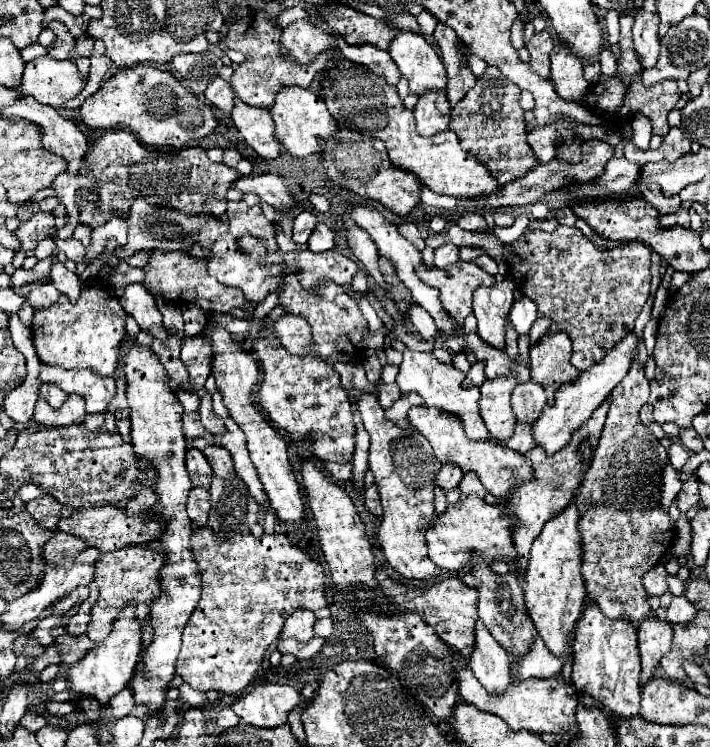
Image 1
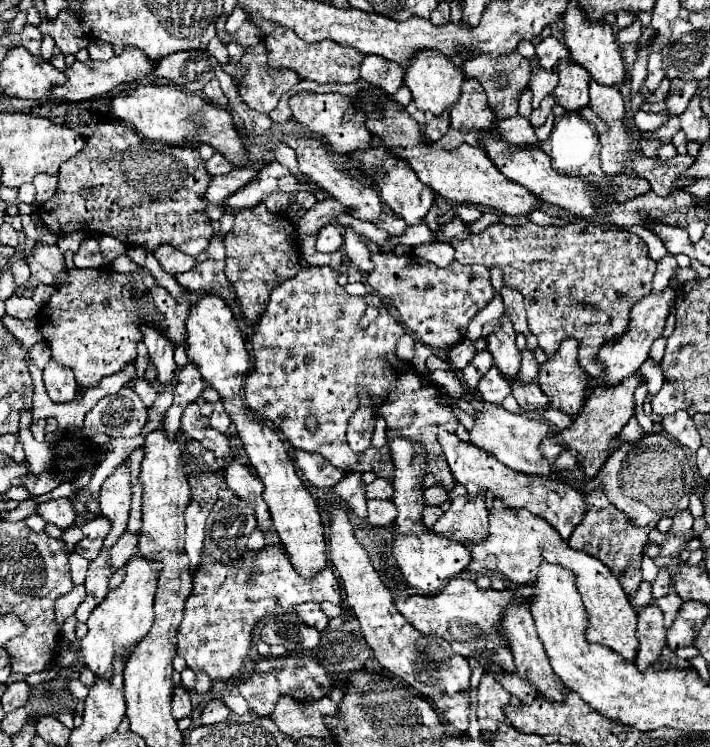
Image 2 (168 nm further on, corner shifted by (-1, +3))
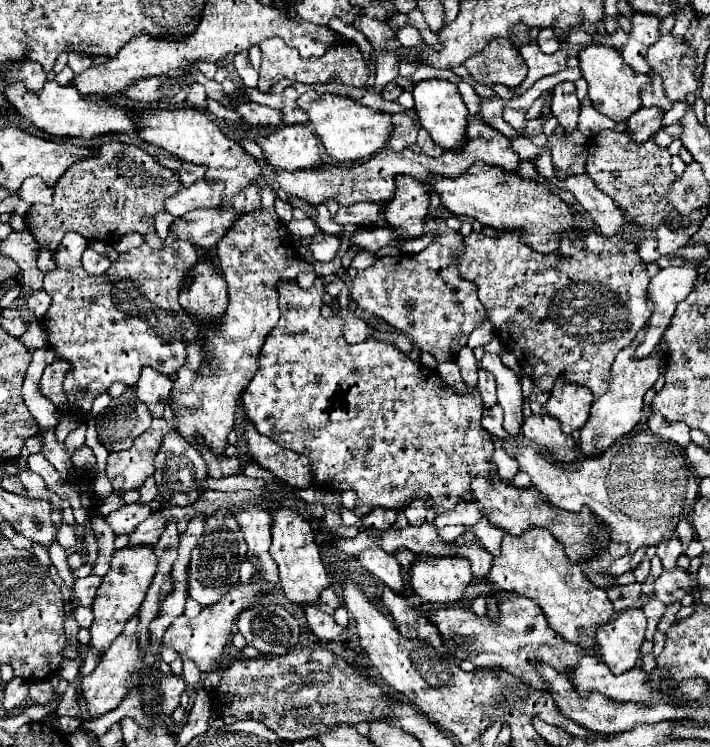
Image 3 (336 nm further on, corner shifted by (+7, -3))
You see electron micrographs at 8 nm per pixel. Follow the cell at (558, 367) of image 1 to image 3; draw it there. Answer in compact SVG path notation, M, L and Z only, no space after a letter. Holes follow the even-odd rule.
M561 379L551 391L545 411L561 423L561 431L569 437L573 431L579 431L587 423L591 403L593 393L589 393L589 389L581 385L567 385Z

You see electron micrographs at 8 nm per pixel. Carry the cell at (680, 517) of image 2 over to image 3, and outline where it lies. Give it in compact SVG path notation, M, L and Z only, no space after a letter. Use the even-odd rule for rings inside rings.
M673 537L673 541L665 541L665 545L657 545L657 557L663 563L663 569L675 569L677 559L681 555L681 541Z

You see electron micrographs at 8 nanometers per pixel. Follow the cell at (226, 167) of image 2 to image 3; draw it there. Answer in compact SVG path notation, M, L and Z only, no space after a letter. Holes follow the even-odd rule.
M181 163L181 167L177 169L177 177L183 187L191 187L195 181L205 177L205 167L193 163Z

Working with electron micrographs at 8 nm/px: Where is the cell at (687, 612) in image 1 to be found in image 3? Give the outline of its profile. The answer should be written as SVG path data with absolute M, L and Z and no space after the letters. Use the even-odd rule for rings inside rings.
M649 599L643 607L645 615L647 615L647 629L645 629L645 639L653 639L653 633L657 629L657 623L665 611L665 605L661 605L661 601L657 599Z

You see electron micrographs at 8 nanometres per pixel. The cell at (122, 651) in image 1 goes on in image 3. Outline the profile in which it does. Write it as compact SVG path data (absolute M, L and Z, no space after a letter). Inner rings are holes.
M135 545L135 547L123 547L119 551L113 553L111 559L111 569L109 573L103 577L103 583L97 591L97 601L93 603L93 613L95 613L95 621L91 625L91 643L97 651L105 651L115 637L123 631L125 623L139 611L147 589L153 581L157 569L157 555L153 551L151 545Z

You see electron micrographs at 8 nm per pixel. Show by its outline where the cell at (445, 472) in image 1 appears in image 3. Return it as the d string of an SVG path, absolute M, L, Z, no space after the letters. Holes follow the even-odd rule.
M413 501L411 505L405 507L403 513L405 513L409 525L421 527L425 523L425 519L427 519L427 511L429 511L429 507L425 505L425 501Z

